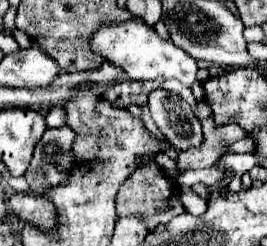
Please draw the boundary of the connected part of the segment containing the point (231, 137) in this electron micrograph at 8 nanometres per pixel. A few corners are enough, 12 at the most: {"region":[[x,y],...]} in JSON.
{"region":[[196,104],[204,142],[178,156],[178,174],[210,168],[246,138],[242,126],[216,126],[210,106]]}

